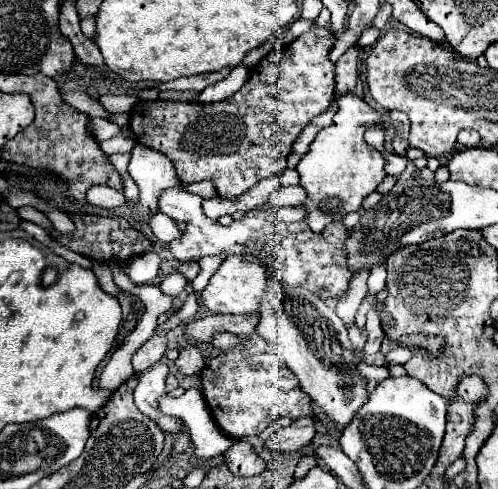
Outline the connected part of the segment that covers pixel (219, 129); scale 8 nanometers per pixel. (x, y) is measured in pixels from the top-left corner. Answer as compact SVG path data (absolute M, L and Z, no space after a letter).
M313 27L289 45L283 45L265 55L255 67L251 67L247 83L229 99L219 103L177 103L177 101L139 101L131 109L131 129L139 143L155 147L165 153L177 171L179 181L213 181L219 197L237 201L261 179L279 175L287 165L291 145L303 127L317 115L321 115L335 99L335 65L329 61L329 49L333 35L327 29Z

